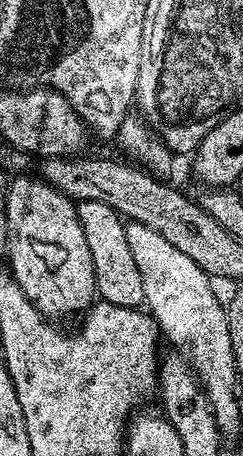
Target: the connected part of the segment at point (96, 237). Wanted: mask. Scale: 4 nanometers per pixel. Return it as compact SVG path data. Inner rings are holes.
M80 201L77 208L81 231L85 231L85 243L89 243L89 255L93 255L96 294L114 305L140 308L144 304L145 287L141 287L141 271L137 271L137 262L125 240L124 218L104 201Z

